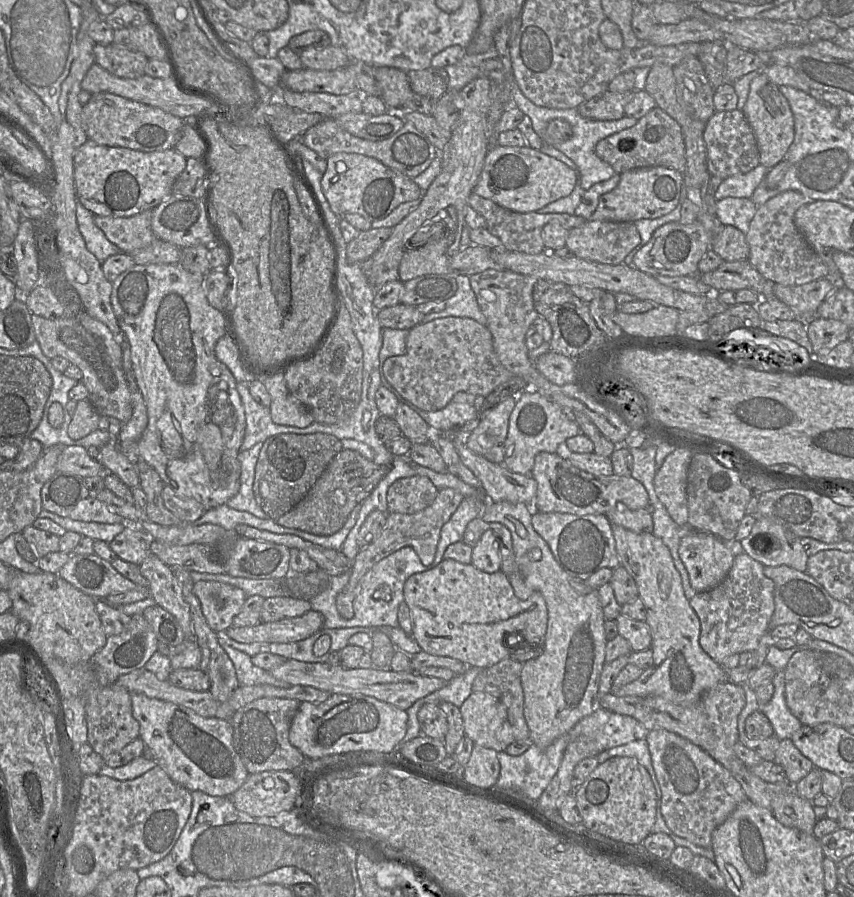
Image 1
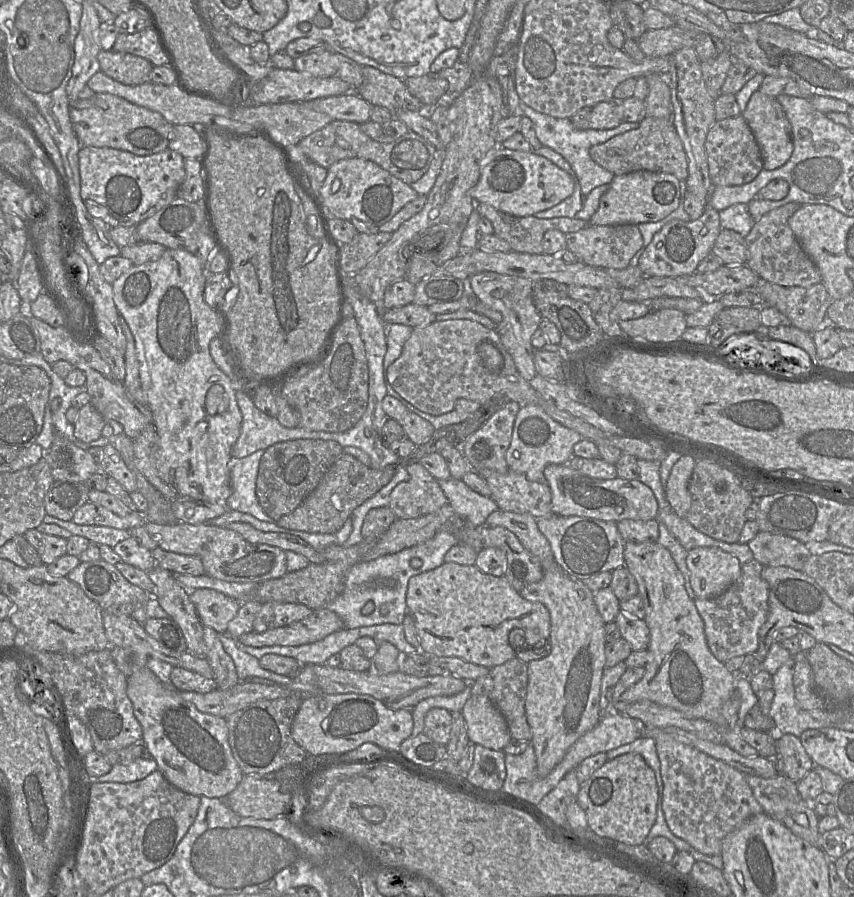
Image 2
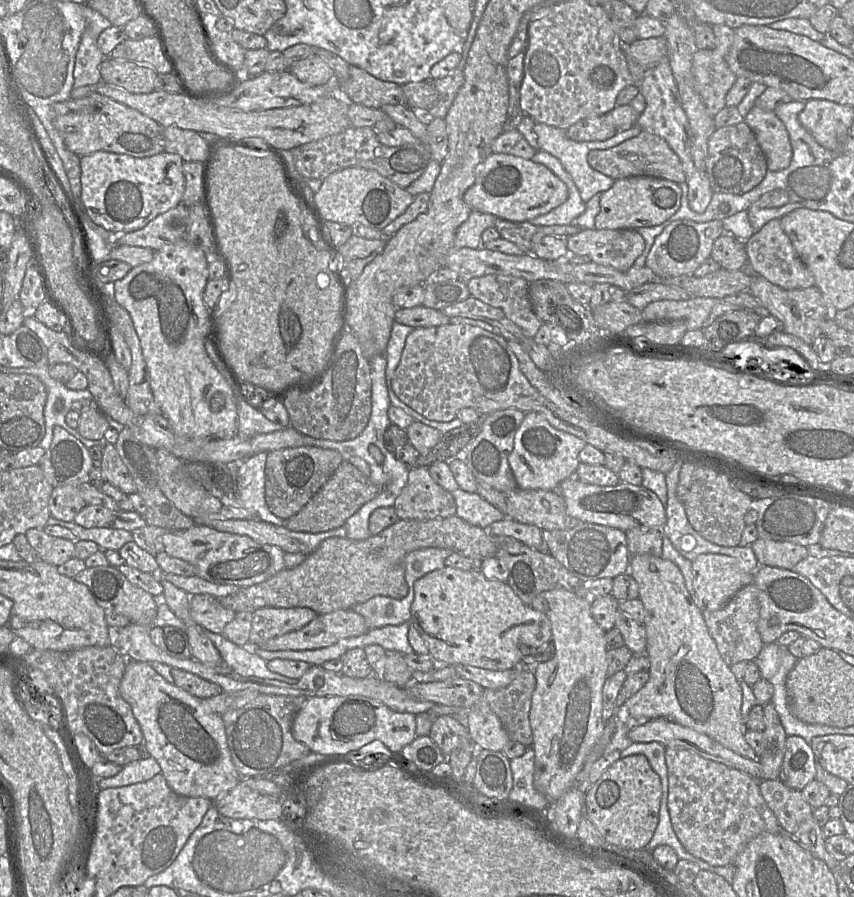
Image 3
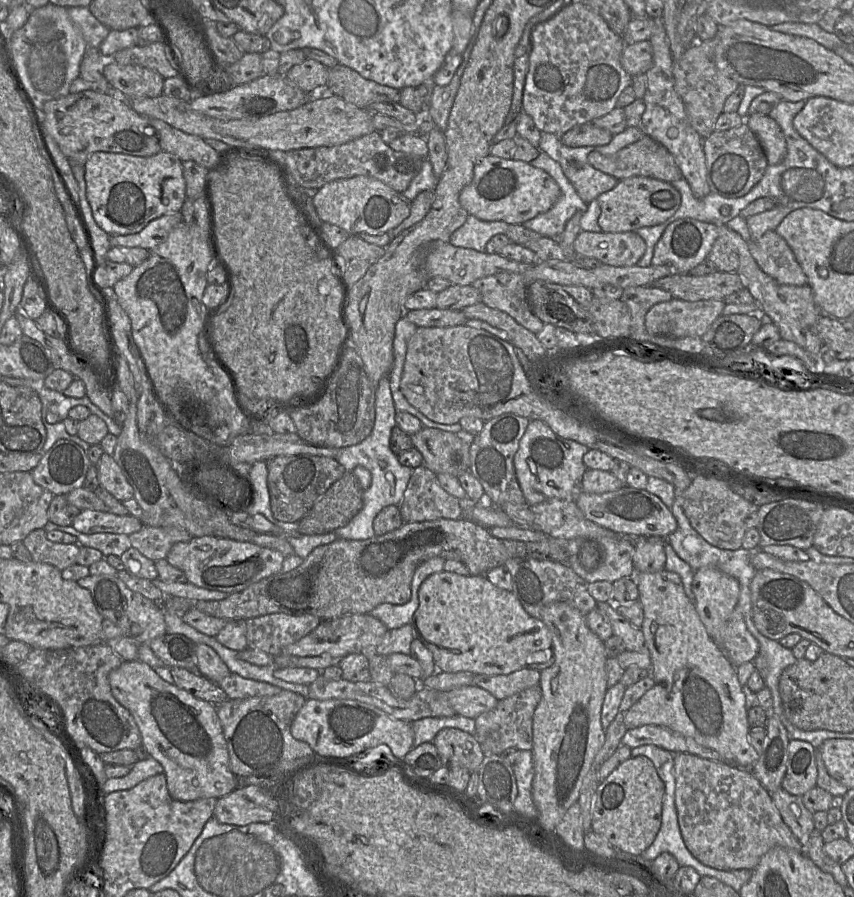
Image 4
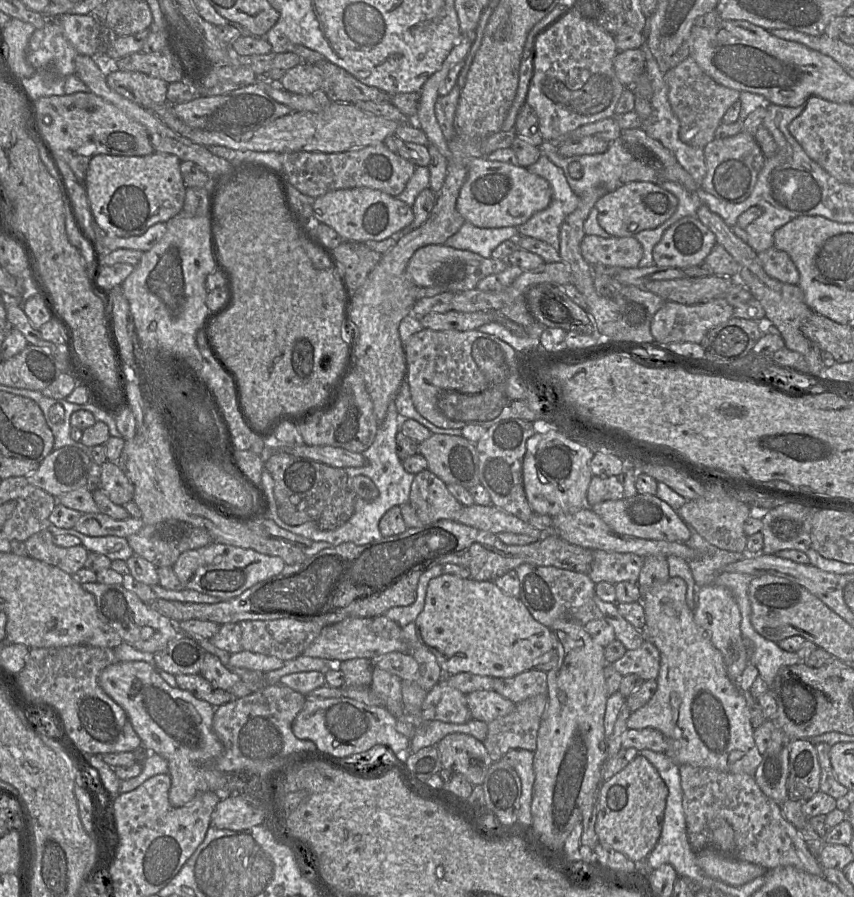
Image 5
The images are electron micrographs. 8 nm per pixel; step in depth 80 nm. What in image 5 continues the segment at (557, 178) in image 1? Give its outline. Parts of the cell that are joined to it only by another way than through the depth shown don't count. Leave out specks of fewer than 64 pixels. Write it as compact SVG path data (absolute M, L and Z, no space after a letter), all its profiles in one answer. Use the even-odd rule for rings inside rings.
M486 157L468 159L468 177L458 199L457 211L468 222L480 228L518 227L535 213L546 209L552 200L552 188L547 180L520 165L490 161Z

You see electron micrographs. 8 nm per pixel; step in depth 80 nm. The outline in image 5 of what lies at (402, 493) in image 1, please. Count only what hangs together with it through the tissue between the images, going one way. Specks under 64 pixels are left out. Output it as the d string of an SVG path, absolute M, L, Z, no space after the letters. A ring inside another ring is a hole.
M428 469L417 474L412 481L409 504L423 524L439 520L457 521L462 504L448 491L446 484Z

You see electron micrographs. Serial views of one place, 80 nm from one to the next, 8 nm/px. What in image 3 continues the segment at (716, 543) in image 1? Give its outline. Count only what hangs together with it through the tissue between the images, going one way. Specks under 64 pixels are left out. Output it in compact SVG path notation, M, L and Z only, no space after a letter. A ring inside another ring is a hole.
M701 554L691 562L691 567L695 604L701 611L723 608L742 587L752 583L754 579L754 574L742 571L736 558L724 554Z

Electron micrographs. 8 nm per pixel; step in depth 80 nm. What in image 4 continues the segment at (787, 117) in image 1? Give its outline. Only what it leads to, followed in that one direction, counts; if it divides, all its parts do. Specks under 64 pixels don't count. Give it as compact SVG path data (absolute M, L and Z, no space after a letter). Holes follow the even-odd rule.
M750 114L745 122L757 137L769 165L781 163L787 154L785 137L777 122L769 115Z

